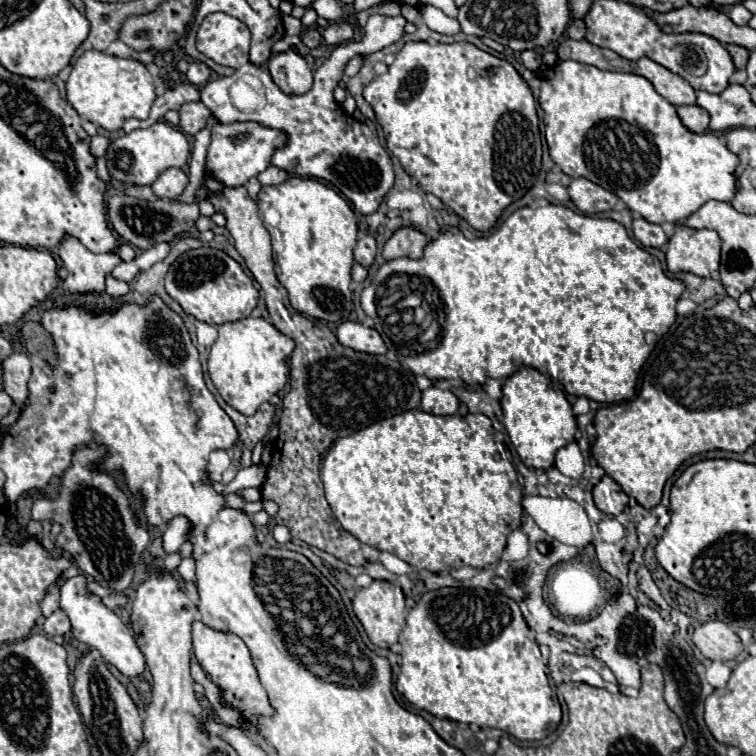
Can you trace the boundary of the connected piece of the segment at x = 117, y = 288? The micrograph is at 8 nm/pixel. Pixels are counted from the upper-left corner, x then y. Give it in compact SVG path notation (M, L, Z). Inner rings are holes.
M108 274L106 276L106 292L110 294L110 296L124 296L124 294L128 294L128 284L126 282L122 282L122 280L116 280L112 274Z

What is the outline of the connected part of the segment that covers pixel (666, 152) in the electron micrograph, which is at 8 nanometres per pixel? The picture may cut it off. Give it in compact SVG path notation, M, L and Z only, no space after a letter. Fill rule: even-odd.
M564 60L542 74L540 98L544 110L546 142L552 160L570 178L588 178L626 202L628 210L638 212L652 224L682 222L708 200L730 202L736 192L734 170L738 156L712 132L694 134L678 118L676 108L664 100L654 86L636 74L604 72L588 64Z

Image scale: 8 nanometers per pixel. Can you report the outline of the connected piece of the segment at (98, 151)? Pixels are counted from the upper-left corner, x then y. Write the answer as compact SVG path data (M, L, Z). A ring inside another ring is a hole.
M94 136L92 138L92 142L90 142L90 154L94 156L94 158L102 158L104 156L104 152L106 152L106 146L108 146L108 140L104 138L104 136Z

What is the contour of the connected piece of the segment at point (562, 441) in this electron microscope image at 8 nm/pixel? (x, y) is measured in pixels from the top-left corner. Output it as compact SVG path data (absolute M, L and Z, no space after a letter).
M522 366L504 382L500 404L504 410L506 432L522 462L540 470L552 468L556 452L570 444L576 434L576 416L564 392L538 370Z

